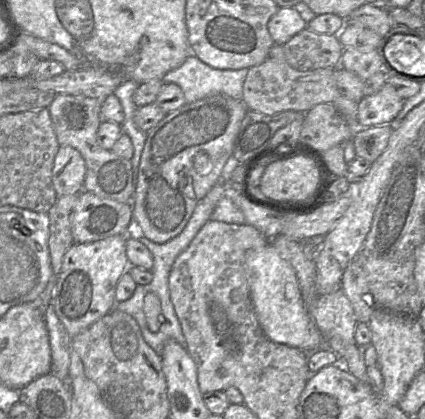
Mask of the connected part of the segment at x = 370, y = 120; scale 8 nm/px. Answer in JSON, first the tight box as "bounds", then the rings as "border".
{"bounds":[357,82,405,127],"border":[[[386,82],[379,92],[358,102],[357,119],[363,127],[390,124],[402,110],[405,100]]]}

